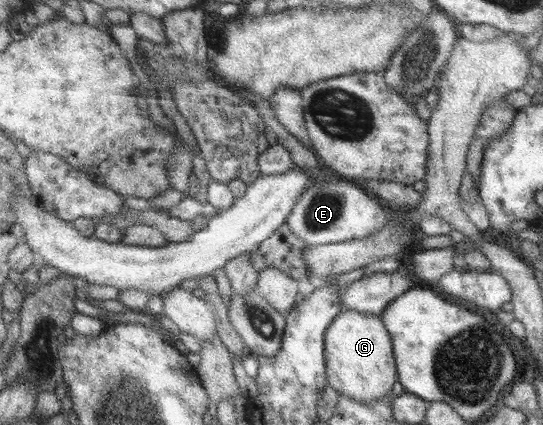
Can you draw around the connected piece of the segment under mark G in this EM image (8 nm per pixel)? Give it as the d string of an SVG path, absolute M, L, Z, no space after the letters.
M356 310L342 311L327 328L324 338L324 351L326 356L326 384L334 388L338 394L344 394L355 402L369 402L388 396L393 384L399 380L393 345L380 315L361 314Z

